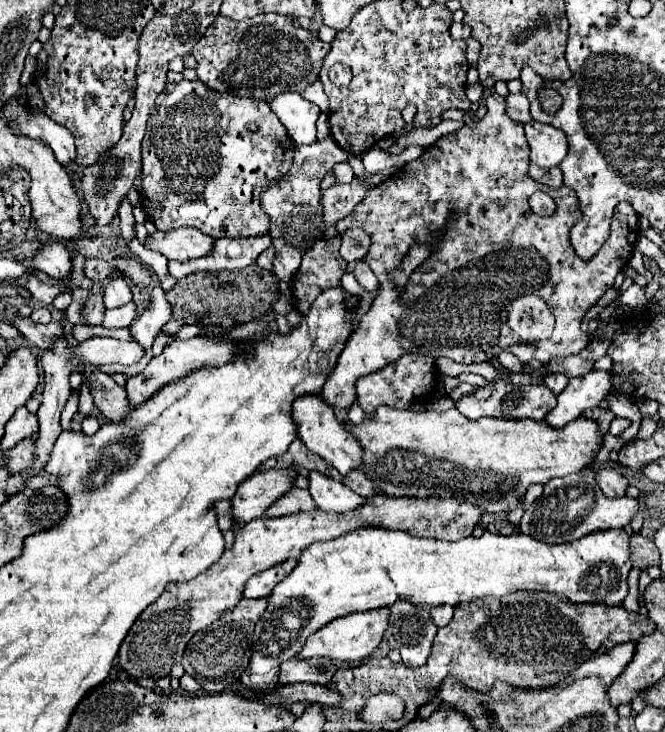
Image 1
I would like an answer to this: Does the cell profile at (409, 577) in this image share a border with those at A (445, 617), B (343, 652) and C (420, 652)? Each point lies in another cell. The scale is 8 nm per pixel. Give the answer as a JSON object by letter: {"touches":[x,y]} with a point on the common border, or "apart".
{"A":{"touches":[442,604]},"B":{"touches":[339,617]},"C":{"touches":[409,601]}}

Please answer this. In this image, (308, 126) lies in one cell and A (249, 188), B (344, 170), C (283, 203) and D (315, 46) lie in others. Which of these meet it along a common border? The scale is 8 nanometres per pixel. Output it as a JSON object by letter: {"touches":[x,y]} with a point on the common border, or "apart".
{"A":{"touches":[282,124]},"B":"apart","C":{"touches":[306,144]},"D":{"touches":[284,91]}}

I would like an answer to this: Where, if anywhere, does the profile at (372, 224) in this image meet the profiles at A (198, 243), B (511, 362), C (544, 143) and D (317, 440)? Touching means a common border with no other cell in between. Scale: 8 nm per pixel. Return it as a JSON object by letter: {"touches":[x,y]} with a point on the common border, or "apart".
{"A":"apart","B":{"touches":[511,353]},"C":{"touches":[527,145]},"D":{"touches":[327,402]}}

